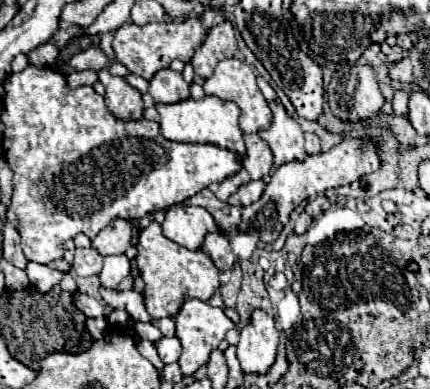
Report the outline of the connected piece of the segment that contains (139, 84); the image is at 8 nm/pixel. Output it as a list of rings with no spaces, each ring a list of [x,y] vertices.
[[[128,74],[128,76],[124,76],[124,78],[126,78],[126,82],[130,82],[130,86],[134,86],[134,88],[144,96],[146,106],[148,106],[148,104],[154,104],[152,98],[148,96],[148,82],[146,82],[142,76],[138,76],[138,74]]]

